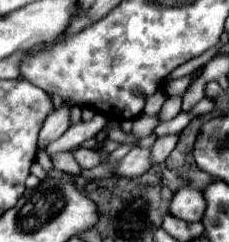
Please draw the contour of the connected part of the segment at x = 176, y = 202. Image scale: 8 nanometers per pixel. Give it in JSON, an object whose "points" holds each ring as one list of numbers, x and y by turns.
{"points":[[181,187,181,191,175,191,169,213,177,219,183,221,201,221,205,211,205,199,201,195,201,191,193,189,193,187]]}

